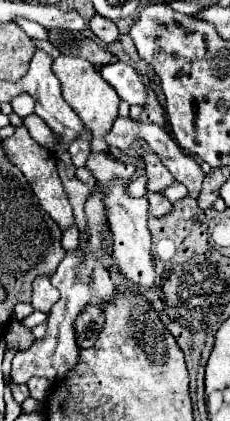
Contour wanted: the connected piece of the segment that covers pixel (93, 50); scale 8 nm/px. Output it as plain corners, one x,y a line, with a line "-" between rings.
54,28
54,30
48,30
48,40
52,46
56,46
60,50
60,54
80,56
80,58
90,60
92,64
104,66
104,64
114,60
110,52
106,52
100,44
96,44
94,40
90,40
82,32

